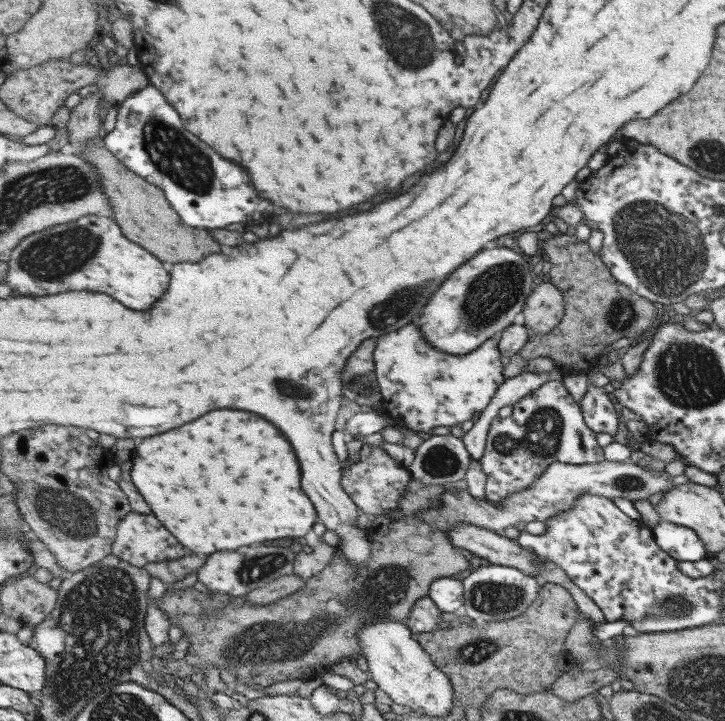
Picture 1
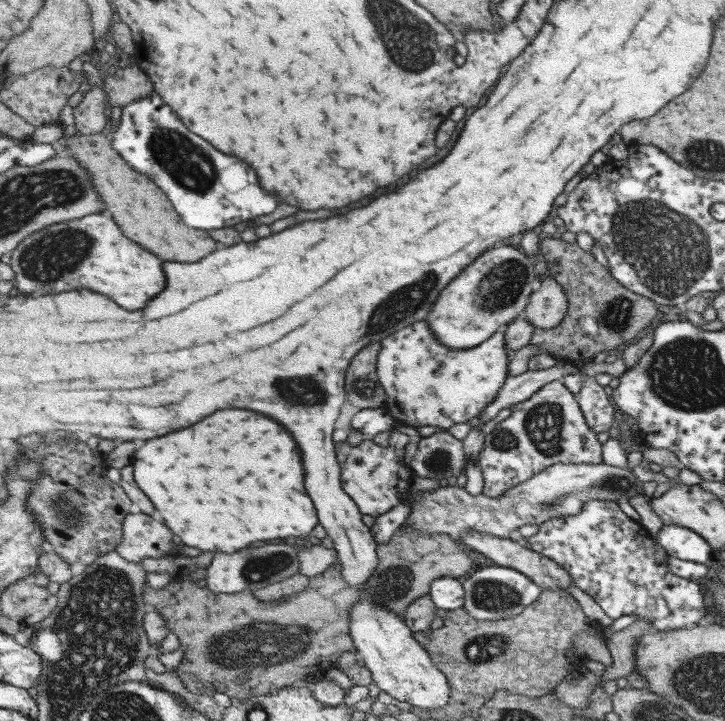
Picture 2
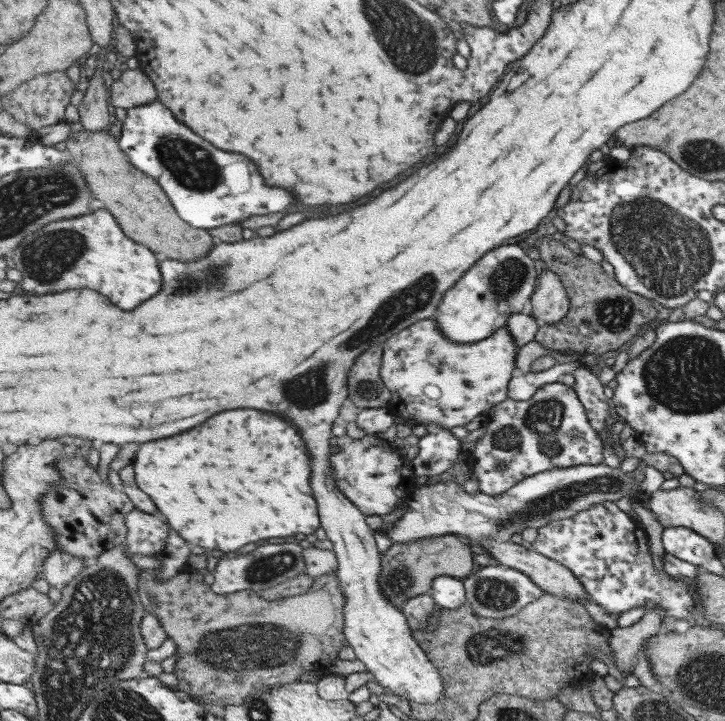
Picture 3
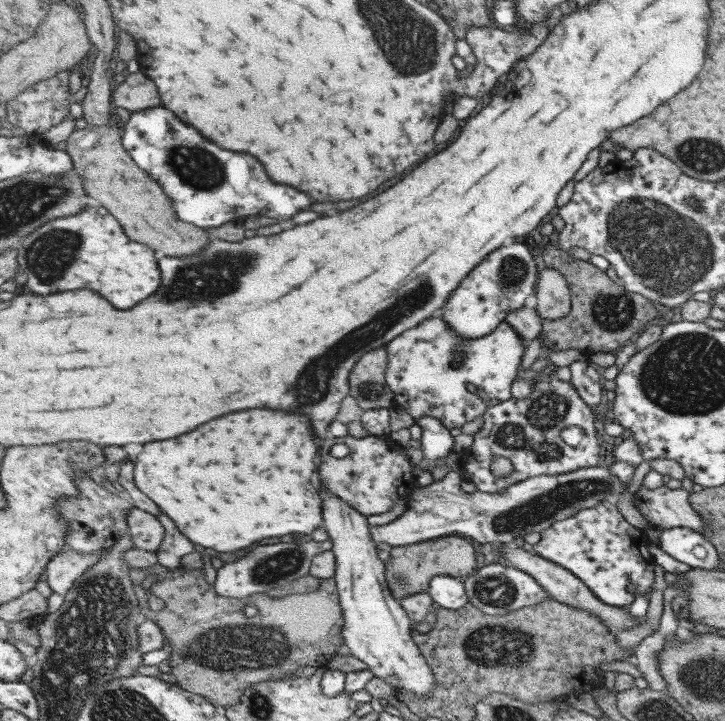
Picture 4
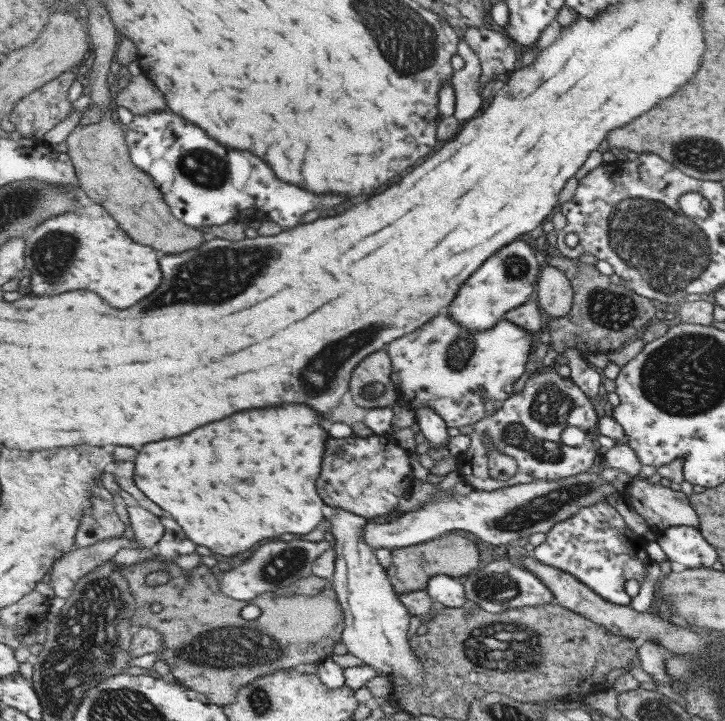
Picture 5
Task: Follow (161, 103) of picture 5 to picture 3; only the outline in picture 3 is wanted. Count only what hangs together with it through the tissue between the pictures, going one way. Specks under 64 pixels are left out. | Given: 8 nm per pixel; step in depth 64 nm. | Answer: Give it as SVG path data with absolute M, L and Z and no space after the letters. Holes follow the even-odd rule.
M139 67L123 70L119 74L112 73L110 92L113 107L126 110L157 101L155 84L149 80L145 72L139 70Z

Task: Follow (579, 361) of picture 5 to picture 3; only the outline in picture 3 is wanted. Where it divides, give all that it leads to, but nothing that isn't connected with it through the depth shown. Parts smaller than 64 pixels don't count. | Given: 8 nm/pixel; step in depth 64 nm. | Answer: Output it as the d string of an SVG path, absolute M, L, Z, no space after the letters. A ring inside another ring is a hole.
M579 366L573 372L574 384L572 388L576 390L579 401L587 410L587 417L595 431L606 432L612 425L610 421L609 402L605 394L605 385L601 382L598 374L587 370L585 366Z

